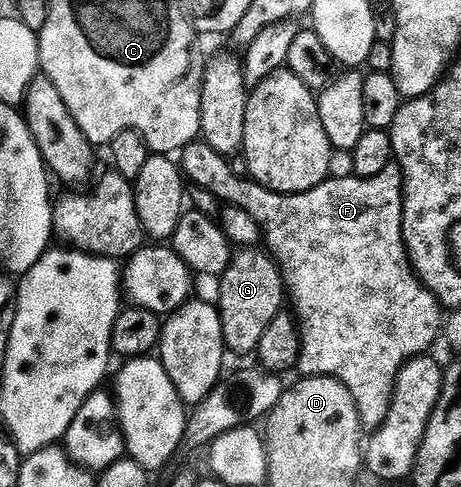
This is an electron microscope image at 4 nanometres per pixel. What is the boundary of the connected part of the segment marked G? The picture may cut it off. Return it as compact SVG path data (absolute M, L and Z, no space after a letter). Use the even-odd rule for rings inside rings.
M246 247L235 252L229 267L218 281L220 285L216 305L221 317L226 347L231 354L253 354L265 331L281 312L281 305L284 305L286 299L281 268L265 250L258 249Z

